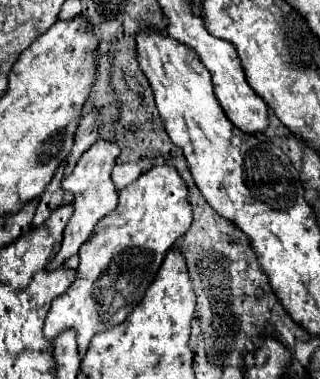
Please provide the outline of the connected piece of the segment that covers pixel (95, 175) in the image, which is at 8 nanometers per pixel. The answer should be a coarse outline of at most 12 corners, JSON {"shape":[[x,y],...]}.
{"shape":[[96,142],[62,190],[76,196],[62,248],[46,270],[74,256],[118,202],[110,180],[120,148]]}

